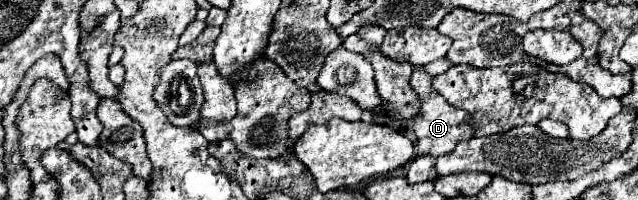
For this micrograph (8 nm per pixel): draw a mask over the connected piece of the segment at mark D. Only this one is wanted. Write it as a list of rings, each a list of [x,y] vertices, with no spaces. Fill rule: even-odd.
[[[415,67],[413,75],[409,79],[413,91],[419,97],[419,113],[411,119],[405,119],[407,129],[413,131],[415,137],[417,137],[417,155],[411,159],[409,171],[407,171],[407,181],[409,183],[435,181],[437,173],[433,173],[433,157],[449,153],[459,141],[473,137],[473,129],[471,129],[471,123],[469,123],[469,113],[463,111],[463,109],[453,107],[451,103],[445,101],[445,97],[435,93],[433,87],[431,87],[431,79],[433,77],[427,75],[421,67]]]

